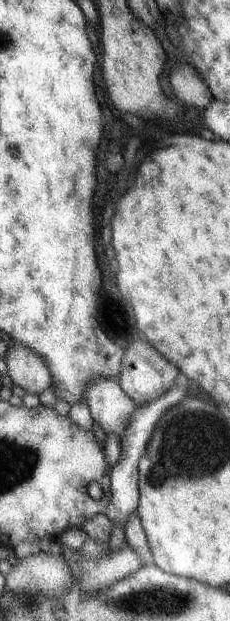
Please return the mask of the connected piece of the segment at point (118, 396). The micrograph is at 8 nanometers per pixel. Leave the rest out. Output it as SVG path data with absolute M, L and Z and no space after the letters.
M97 379L86 388L86 404L93 420L101 426L106 436L115 434L121 442L136 404L123 392L118 381Z

